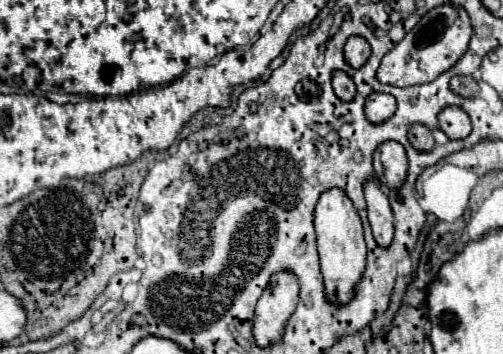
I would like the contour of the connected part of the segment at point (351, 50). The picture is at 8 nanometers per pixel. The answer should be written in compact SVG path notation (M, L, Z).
M350 36L344 46L344 60L352 68L362 68L370 56L370 46L360 36Z

